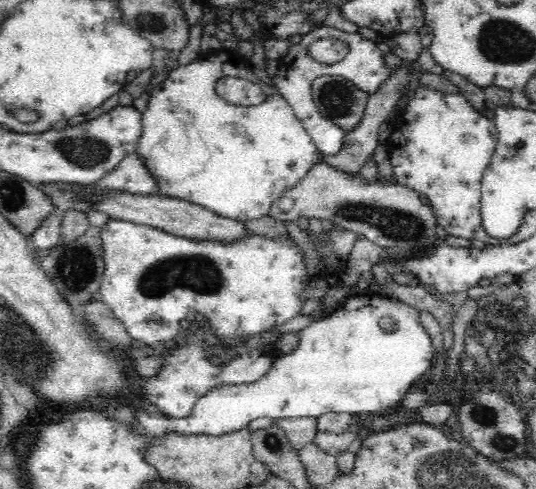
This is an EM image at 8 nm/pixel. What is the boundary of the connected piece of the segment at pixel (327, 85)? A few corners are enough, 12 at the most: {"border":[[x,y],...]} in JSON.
{"border":[[339,75],[313,82],[313,102],[325,118],[352,132],[369,94]]}

